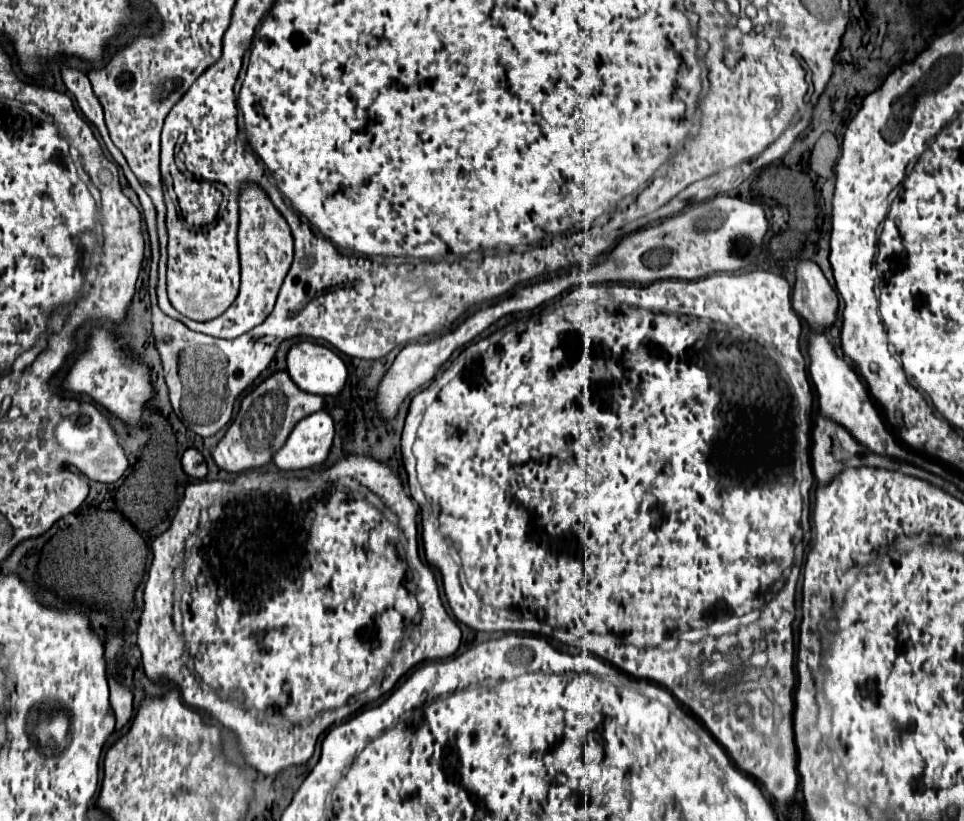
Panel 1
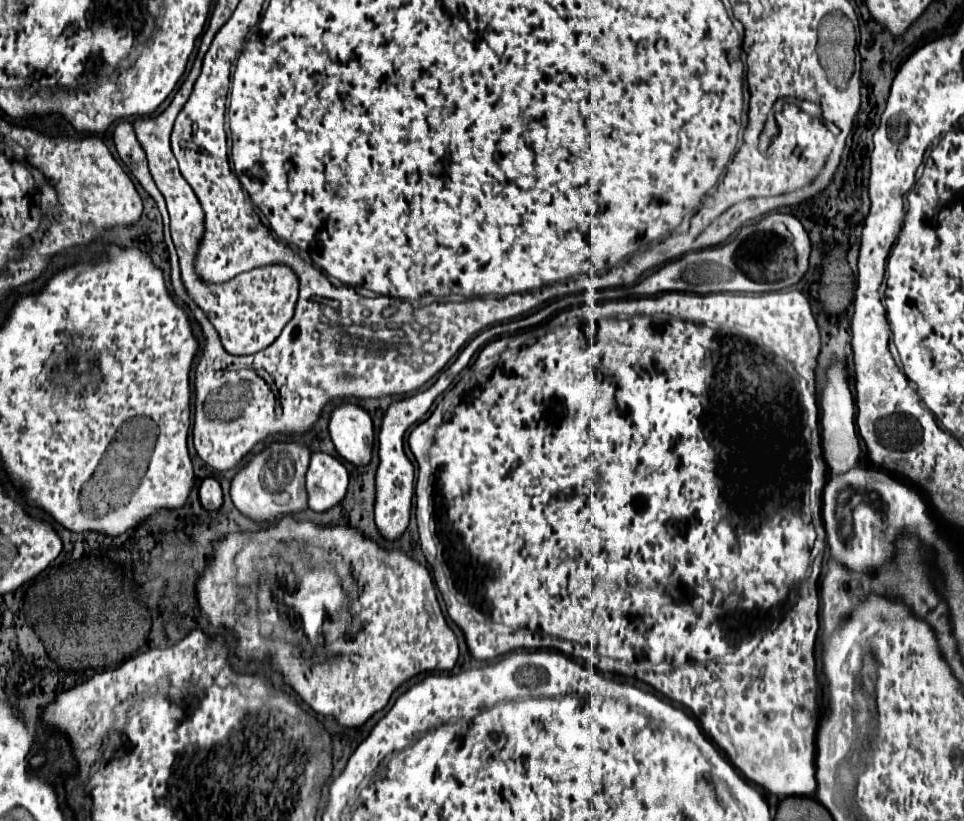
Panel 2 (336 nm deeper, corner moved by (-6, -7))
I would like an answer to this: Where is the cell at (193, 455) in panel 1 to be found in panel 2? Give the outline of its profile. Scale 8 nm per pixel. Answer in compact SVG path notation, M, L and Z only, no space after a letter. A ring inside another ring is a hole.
M204 478L200 486L200 504L204 510L218 510L222 506L222 488L218 480Z

